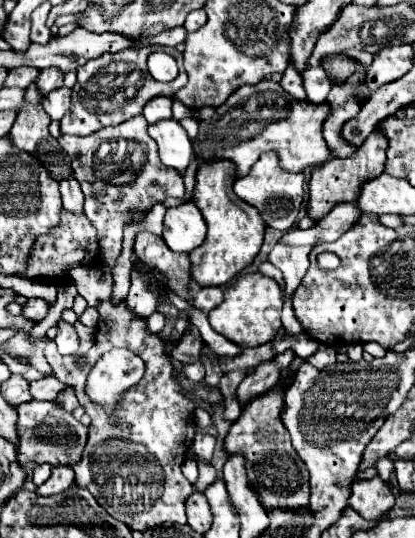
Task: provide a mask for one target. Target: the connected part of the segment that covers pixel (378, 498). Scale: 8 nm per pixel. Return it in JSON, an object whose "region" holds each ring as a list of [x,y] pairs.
{"region":[[[379,477],[367,481],[353,481],[349,507],[353,507],[367,521],[383,519],[395,505],[393,491]]]}

